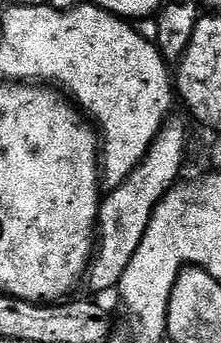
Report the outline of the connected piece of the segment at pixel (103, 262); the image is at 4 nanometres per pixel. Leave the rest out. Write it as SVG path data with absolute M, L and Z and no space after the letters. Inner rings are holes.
M178 111L168 114L139 164L127 174L122 184L112 188L109 191L111 193L108 196L106 194L100 202L96 224L97 244L93 250L92 263L85 274L85 282L87 281L89 288L103 293L106 289L114 290L118 286L134 251L145 235L152 211L180 178L178 175L187 145L188 118L185 115L184 117Z

